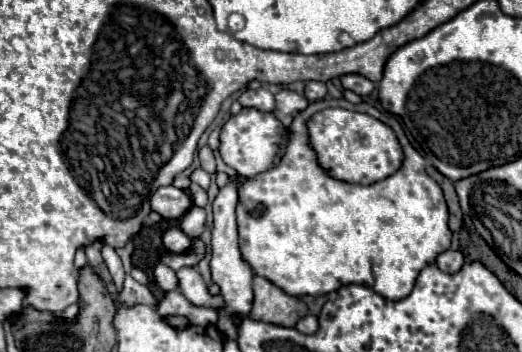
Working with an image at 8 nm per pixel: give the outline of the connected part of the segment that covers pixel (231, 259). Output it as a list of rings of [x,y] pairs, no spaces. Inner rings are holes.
[[[228,182],[216,196],[212,210],[214,210],[214,228],[212,228],[212,260],[210,260],[210,270],[212,270],[212,282],[220,286],[220,294],[224,296],[224,310],[220,312],[222,316],[218,318],[218,328],[226,332],[236,332],[236,324],[232,324],[234,314],[248,314],[252,308],[252,270],[250,266],[242,260],[240,250],[238,250],[238,232],[236,232],[236,216],[234,208],[238,202],[238,190],[234,182]]]

